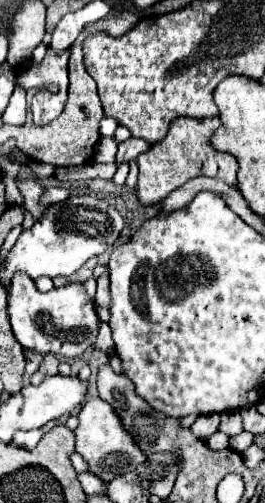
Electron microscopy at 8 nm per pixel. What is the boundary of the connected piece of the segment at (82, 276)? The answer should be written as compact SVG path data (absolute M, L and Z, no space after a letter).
M92 258L92 260L88 260L78 272L74 272L72 276L68 276L68 278L58 278L58 280L54 280L54 284L70 284L70 282L86 282L90 276L92 276L92 270L94 270L94 266L98 264L98 258Z

